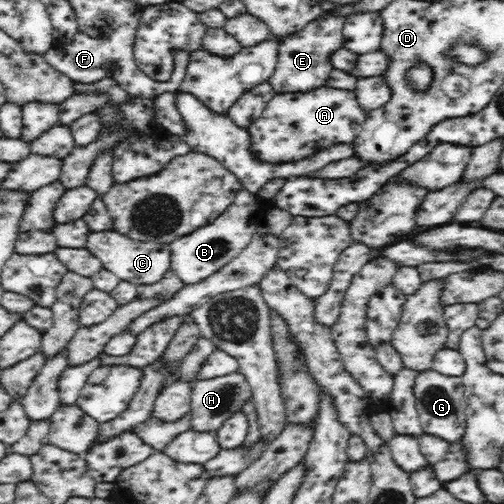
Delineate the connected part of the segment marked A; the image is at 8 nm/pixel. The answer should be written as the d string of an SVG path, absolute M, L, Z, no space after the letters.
M322 85L308 92L277 93L256 123L248 128L252 143L250 153L263 162L282 164L304 160L336 144L354 144L366 115L356 95L346 89Z

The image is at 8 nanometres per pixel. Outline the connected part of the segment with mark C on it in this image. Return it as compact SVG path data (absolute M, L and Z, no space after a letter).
M114 230L91 232L85 248L100 260L104 269L115 274L121 281L126 280L136 285L154 284L162 280L164 274L171 268L168 244L138 242Z

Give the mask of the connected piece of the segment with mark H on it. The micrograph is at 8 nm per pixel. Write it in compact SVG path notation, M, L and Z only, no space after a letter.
M238 372L227 376L200 380L191 383L191 429L196 432L217 431L228 417L234 412L242 410L242 406L253 397L252 387L247 382L247 377Z

